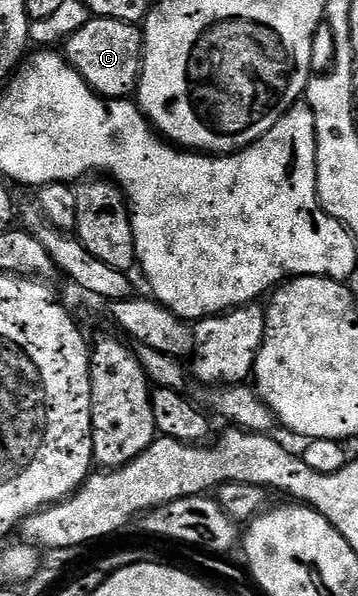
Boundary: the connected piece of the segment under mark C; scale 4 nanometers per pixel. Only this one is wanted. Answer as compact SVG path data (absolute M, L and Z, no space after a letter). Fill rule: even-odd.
M91 16L80 31L73 32L66 40L65 47L67 47L67 50L65 49L67 61L100 98L127 98L136 93L139 73L143 70L143 31L136 23Z

